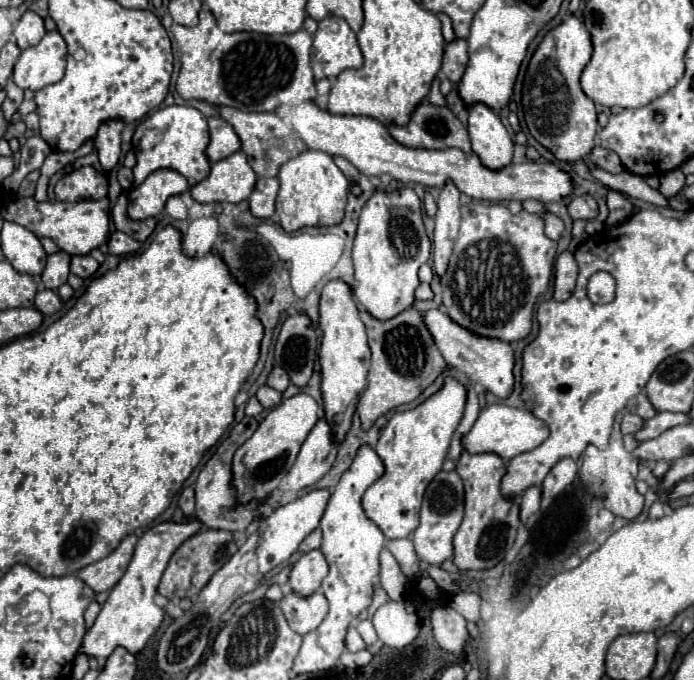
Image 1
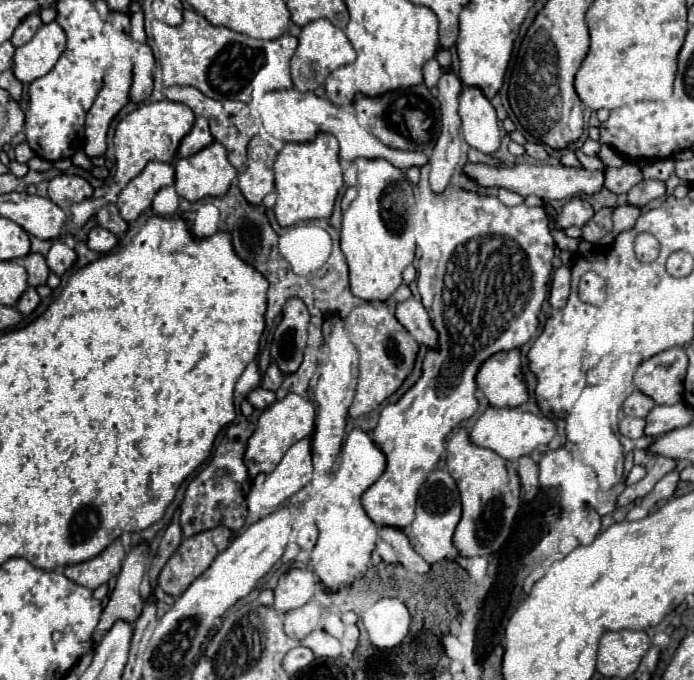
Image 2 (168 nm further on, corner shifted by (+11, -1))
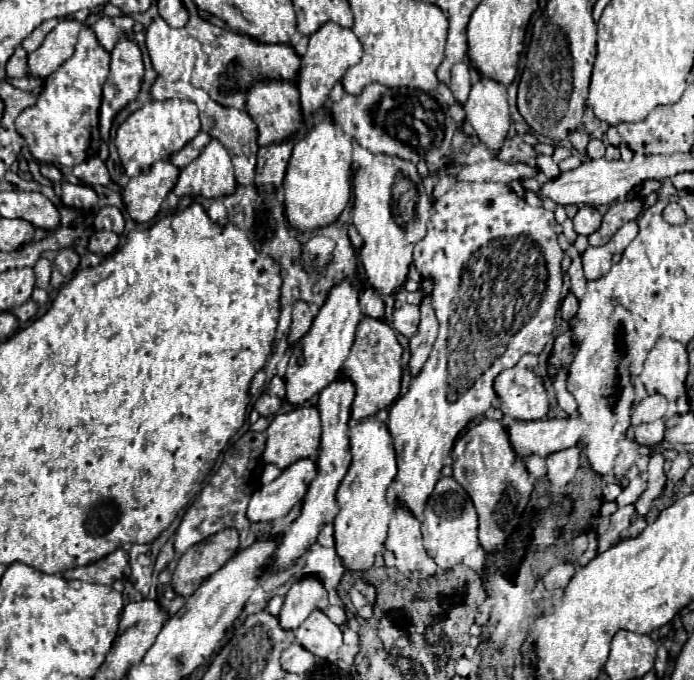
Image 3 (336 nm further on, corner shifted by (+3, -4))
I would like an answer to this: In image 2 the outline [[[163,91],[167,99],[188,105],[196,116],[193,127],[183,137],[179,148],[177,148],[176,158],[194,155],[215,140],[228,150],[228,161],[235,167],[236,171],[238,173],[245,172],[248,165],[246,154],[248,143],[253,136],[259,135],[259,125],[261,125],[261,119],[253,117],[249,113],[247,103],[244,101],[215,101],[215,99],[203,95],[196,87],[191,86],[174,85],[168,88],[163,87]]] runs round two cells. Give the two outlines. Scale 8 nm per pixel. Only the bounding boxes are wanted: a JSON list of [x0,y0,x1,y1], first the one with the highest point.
[[163,85,261,173],[176,116,213,158]]

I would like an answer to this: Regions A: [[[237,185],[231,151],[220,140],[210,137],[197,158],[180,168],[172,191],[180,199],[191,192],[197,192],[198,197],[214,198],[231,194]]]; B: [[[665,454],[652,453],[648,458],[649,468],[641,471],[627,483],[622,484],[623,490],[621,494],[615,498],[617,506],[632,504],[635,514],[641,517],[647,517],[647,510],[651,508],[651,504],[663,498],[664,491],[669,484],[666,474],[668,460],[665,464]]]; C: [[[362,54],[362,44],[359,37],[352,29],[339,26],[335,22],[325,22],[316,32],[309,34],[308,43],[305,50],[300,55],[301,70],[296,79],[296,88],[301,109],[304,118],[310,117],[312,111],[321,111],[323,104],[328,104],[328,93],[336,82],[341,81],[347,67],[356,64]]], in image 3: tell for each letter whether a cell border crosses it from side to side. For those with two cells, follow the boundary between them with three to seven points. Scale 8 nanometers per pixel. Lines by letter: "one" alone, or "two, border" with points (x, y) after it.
A: one
B: two, border (643, 471), (646, 487), (633, 504)
C: one

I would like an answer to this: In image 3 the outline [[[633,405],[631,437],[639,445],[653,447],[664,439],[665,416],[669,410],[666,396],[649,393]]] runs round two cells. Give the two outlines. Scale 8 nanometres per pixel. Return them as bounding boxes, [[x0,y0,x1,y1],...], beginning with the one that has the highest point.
[[632,392,669,427],[631,419,665,447]]

